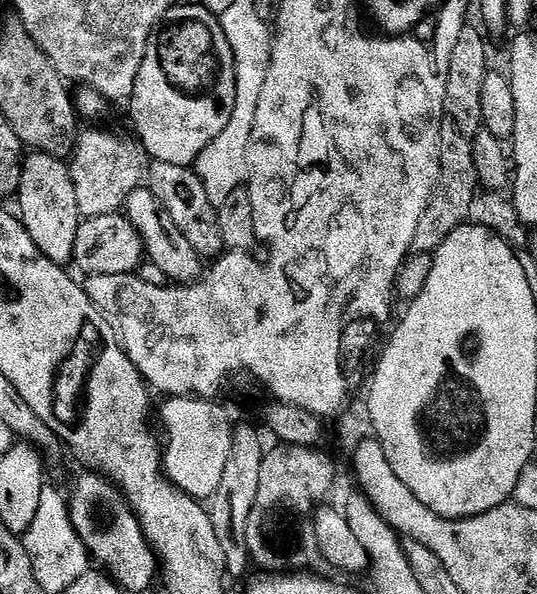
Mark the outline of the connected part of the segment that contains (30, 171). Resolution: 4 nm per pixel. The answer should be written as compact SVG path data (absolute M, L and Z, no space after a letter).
M31 152L23 162L18 200L18 215L27 227L29 238L33 238L37 250L41 250L41 254L45 254L45 258L55 264L70 265L75 254L77 230L81 223L77 190L73 186L70 167L49 154Z

